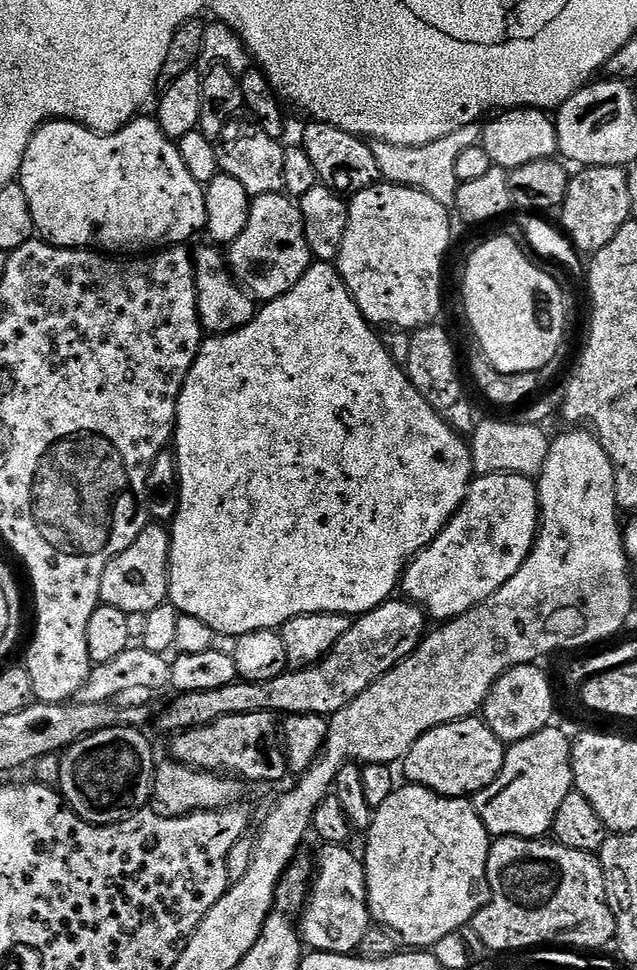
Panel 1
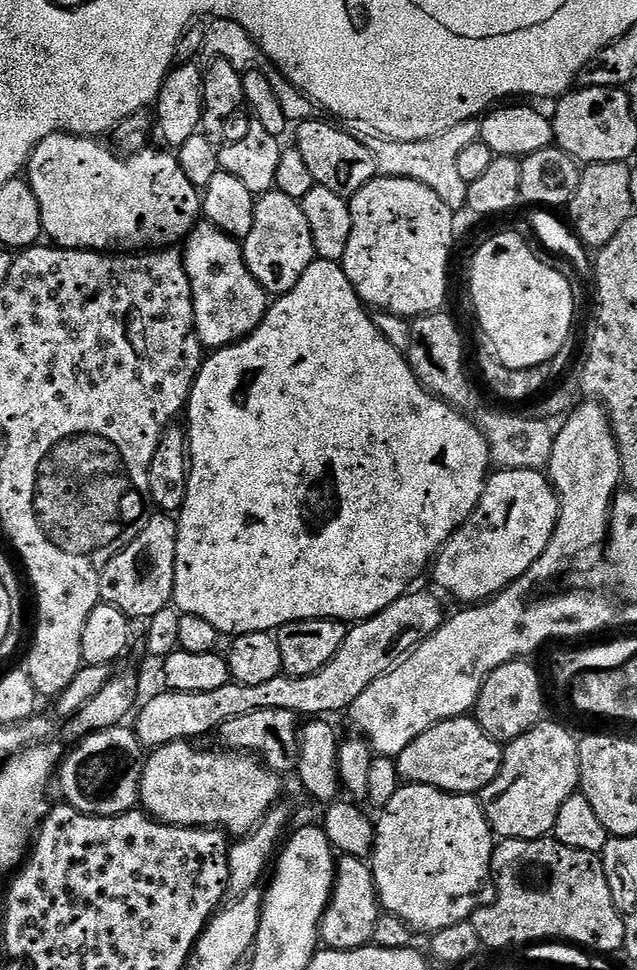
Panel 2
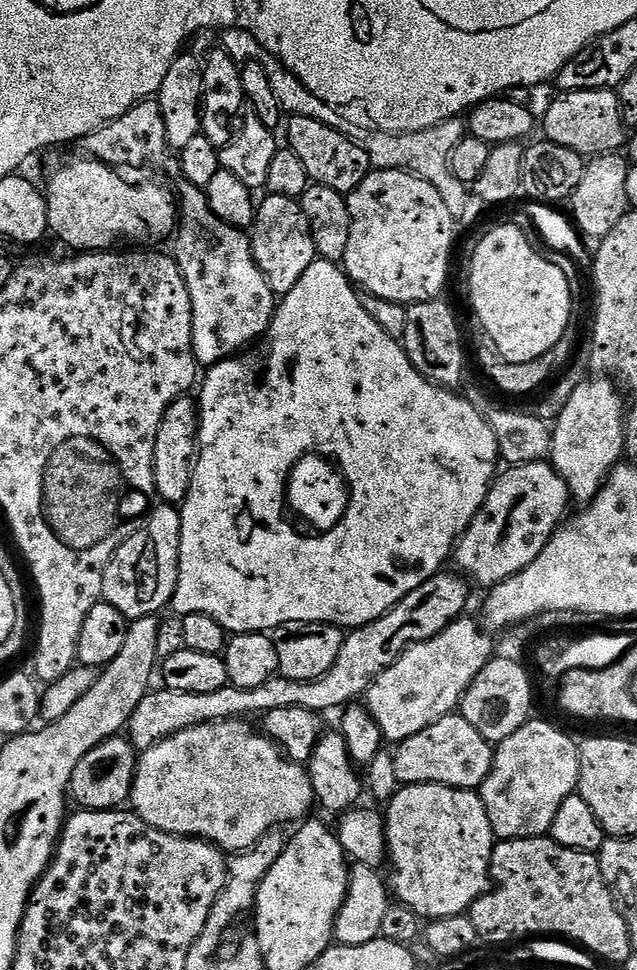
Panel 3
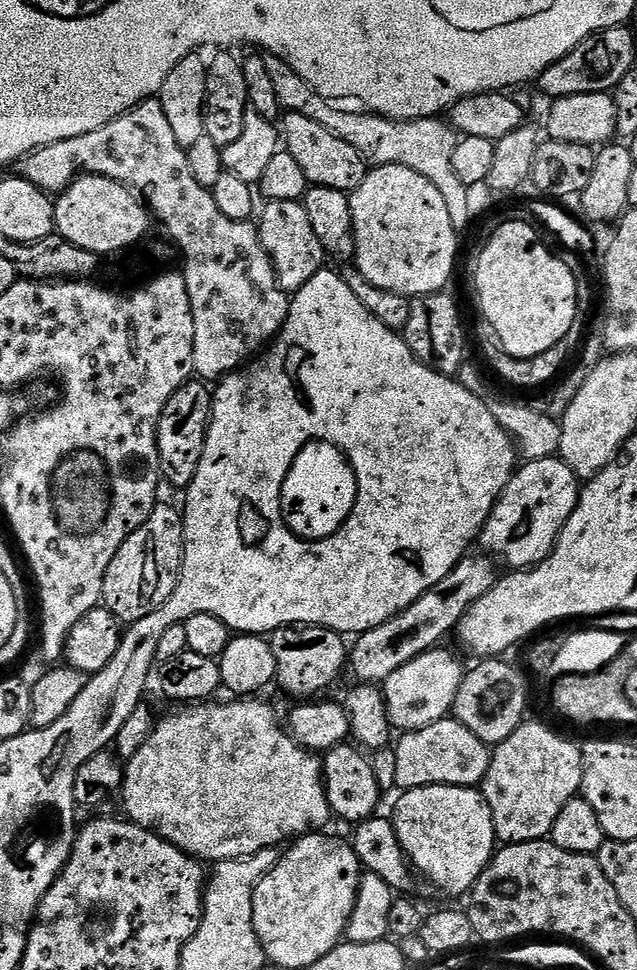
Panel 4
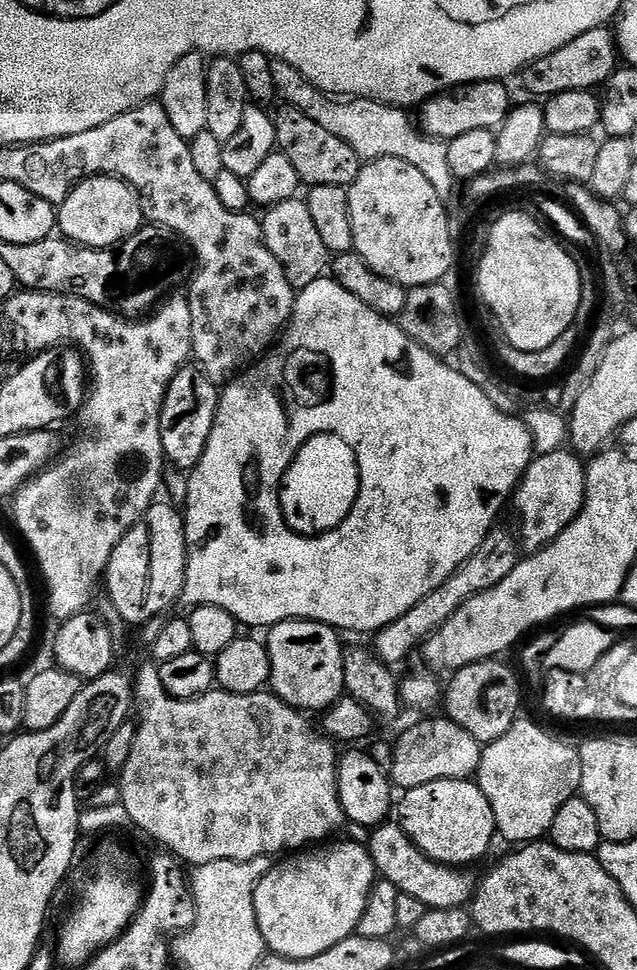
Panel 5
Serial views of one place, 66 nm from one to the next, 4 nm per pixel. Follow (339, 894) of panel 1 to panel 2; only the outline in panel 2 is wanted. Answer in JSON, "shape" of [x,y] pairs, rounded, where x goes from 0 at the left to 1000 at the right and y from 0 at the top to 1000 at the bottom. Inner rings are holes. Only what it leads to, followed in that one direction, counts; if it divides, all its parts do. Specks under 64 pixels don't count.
{"shape":[[[535,881],[527,892],[527,908],[521,914],[521,925],[509,939],[502,952],[502,969],[510,978],[556,979],[576,977],[584,973],[587,955],[600,942],[597,927],[590,921],[590,910],[576,886]]]}

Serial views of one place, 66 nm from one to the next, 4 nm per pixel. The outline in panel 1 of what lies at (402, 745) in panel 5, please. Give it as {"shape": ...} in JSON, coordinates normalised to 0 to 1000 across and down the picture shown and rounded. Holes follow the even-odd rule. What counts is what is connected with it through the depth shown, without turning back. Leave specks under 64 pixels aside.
{"shape":[[[736,740],[732,742],[714,742],[705,746],[689,746],[681,753],[662,757],[656,765],[650,765],[647,772],[639,775],[631,785],[634,791],[634,804],[642,808],[655,808],[664,812],[672,812],[677,816],[684,816],[689,821],[719,821],[724,823],[739,823],[747,818],[755,816],[782,798],[791,789],[791,777],[794,768],[780,761],[776,753],[763,748],[758,741]]]}

